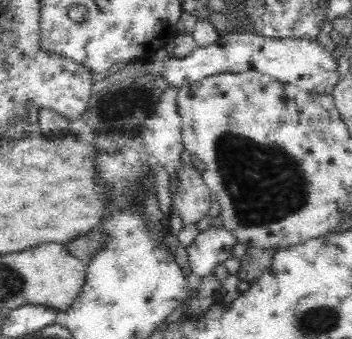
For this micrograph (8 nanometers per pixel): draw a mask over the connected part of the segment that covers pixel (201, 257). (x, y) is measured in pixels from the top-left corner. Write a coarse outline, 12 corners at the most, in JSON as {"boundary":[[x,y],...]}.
{"boundary":[[224,225],[200,232],[186,249],[202,279],[234,253],[238,236]]}

